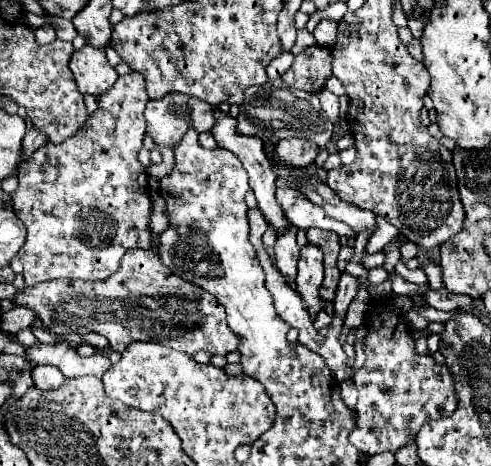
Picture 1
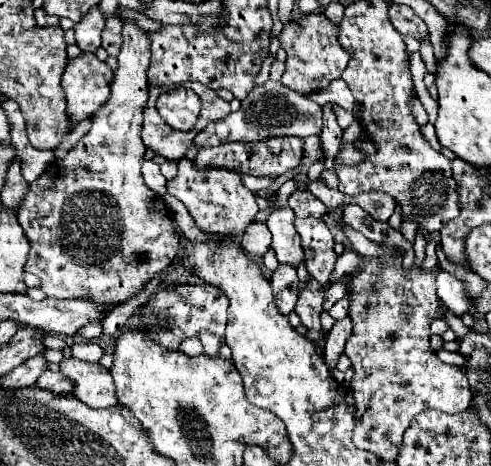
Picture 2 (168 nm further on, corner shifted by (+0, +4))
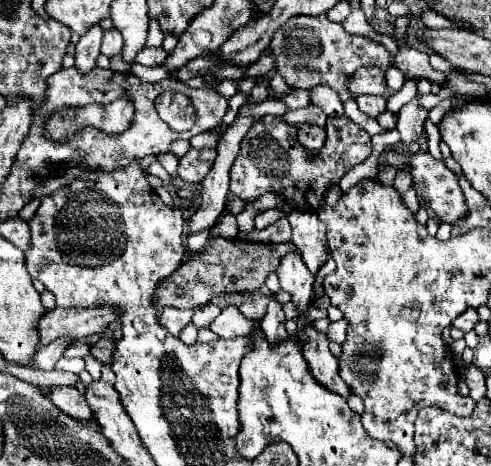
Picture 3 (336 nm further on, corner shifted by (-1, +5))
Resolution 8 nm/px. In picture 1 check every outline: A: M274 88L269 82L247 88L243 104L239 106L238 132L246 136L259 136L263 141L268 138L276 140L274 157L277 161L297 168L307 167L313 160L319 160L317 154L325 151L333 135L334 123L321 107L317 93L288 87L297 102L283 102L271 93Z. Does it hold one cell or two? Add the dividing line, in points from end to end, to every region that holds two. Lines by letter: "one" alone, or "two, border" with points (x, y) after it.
A: two, border (276, 141), (285, 137), (305, 137), (313, 141), (322, 150)

